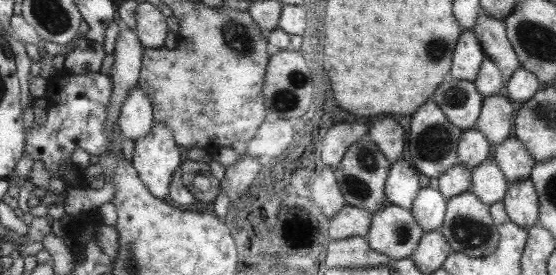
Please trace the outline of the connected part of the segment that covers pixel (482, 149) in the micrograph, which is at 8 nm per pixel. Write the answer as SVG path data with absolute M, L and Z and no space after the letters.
M476 128L462 131L461 141L458 145L460 163L473 170L474 167L489 160L489 155L491 155L489 142L486 135Z

